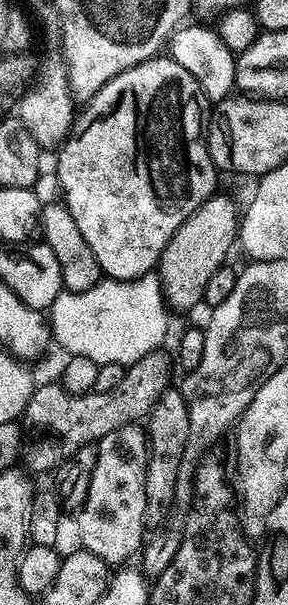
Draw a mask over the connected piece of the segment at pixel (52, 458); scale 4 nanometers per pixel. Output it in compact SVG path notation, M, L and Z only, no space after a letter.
M164 352L147 354L125 369L122 384L110 388L110 392L93 390L86 394L72 394L63 385L55 385L37 385L22 415L22 426L26 431L22 462L29 466L27 469L33 475L44 474L55 466L63 467L78 448L99 443L101 438L118 428L143 423L158 396L169 389L168 358Z

